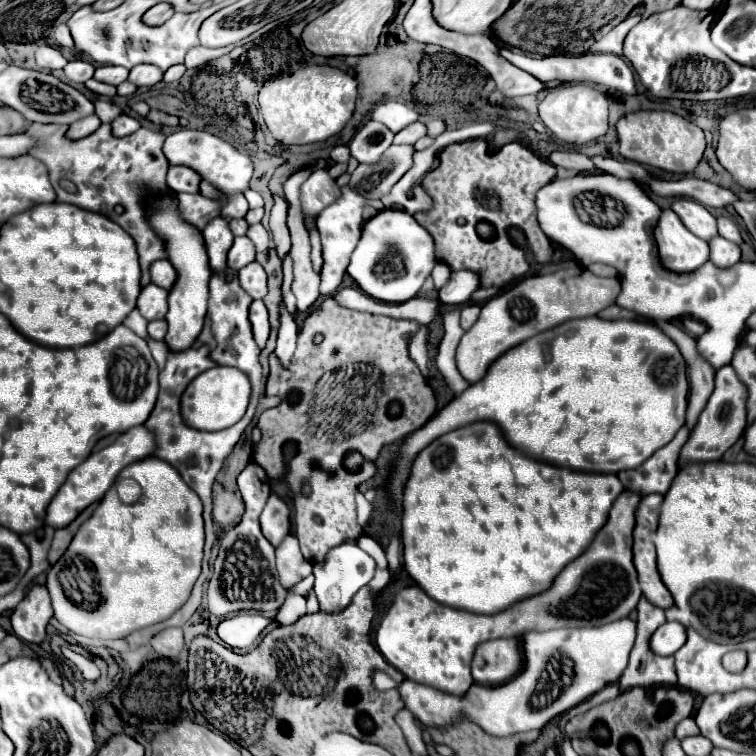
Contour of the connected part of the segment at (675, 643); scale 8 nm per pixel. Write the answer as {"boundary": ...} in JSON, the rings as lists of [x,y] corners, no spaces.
{"boundary":[[[666,622],[655,631],[654,653],[674,655],[686,643],[686,629],[678,622]]]}

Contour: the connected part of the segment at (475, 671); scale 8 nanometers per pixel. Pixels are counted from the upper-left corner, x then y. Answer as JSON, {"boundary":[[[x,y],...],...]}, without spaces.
{"boundary":[[[518,639],[480,643],[472,659],[472,677],[480,685],[502,685],[522,669]]]}

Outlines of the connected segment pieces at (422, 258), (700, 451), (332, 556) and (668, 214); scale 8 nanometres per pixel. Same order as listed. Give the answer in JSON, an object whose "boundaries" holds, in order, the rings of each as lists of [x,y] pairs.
{"boundaries":[[[[386,209],[364,223],[362,239],[350,257],[348,275],[366,295],[378,301],[404,303],[420,293],[424,279],[432,273],[434,265],[434,243],[428,231],[424,231],[424,227],[406,211]]],[[[730,365],[718,369],[714,377],[714,393],[710,395],[708,405],[700,413],[698,423],[690,433],[690,439],[680,451],[678,467],[684,467],[688,463],[718,461],[738,441],[746,427],[746,399],[748,395],[744,393],[744,383],[740,383],[736,371]]],[[[350,542],[330,549],[326,559],[314,565],[314,577],[316,577],[314,593],[320,603],[320,611],[334,613],[346,608],[356,592],[364,585],[368,585],[368,581],[374,575],[374,567],[376,567],[374,559],[357,545],[351,545]]],[[[664,209],[654,229],[658,257],[664,269],[674,273],[692,273],[708,261],[710,247],[706,241],[692,235],[672,209]]]]}

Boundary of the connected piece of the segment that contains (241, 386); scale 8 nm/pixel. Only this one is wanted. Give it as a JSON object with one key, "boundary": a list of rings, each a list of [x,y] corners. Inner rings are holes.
{"boundary":[[[216,365],[208,371],[200,373],[184,391],[184,395],[182,395],[182,417],[194,429],[202,429],[202,431],[228,429],[244,417],[248,401],[250,401],[250,393],[252,393],[252,387],[250,387],[246,373],[242,373],[236,367]]]}

